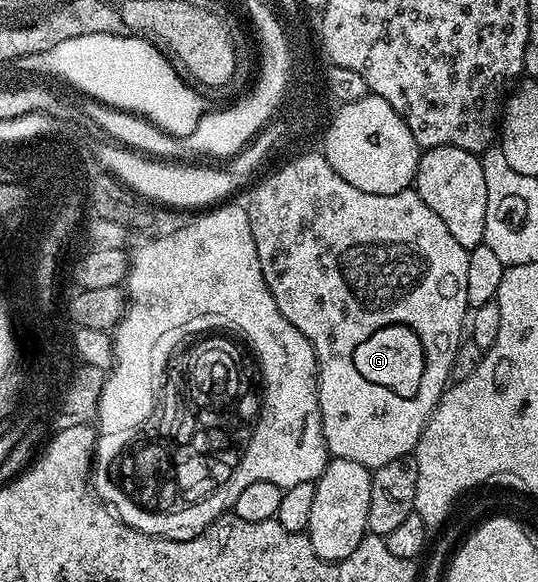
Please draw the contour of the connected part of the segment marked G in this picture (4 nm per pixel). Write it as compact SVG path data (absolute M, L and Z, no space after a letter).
M309 152L306 156L297 156L290 164L273 172L253 193L247 203L251 234L255 238L255 250L259 254L259 266L263 270L263 278L275 298L275 306L311 342L317 355L317 397L323 422L323 438L327 442L330 457L338 460L359 462L370 470L379 466L387 466L387 462L395 458L410 455L416 449L419 438L423 434L425 424L431 418L435 406L441 401L447 385L450 383L452 363L455 362L457 347L462 342L467 328L467 317L471 309L467 302L467 262L469 249L459 246L447 230L443 218L419 198L416 190L406 190L399 194L367 194L363 190L355 190L351 182L339 178L335 170L325 160L324 155Z

